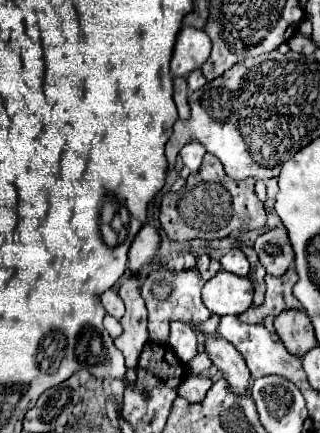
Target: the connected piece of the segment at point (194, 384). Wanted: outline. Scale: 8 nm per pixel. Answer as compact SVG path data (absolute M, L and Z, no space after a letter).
M187 376L187 380L183 380L183 384L179 386L179 396L187 398L191 404L197 404L205 398L207 390L211 388L211 380L203 378L203 376Z

